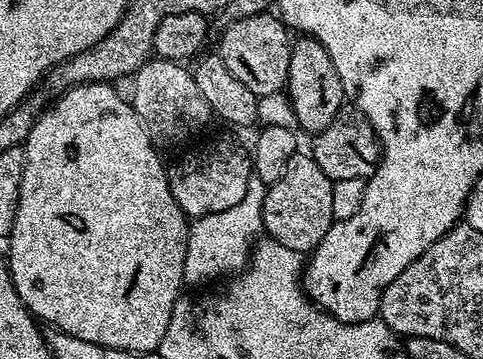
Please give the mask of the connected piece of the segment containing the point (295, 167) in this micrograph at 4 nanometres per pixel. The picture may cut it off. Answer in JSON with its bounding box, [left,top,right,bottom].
[263,154,334,254]

